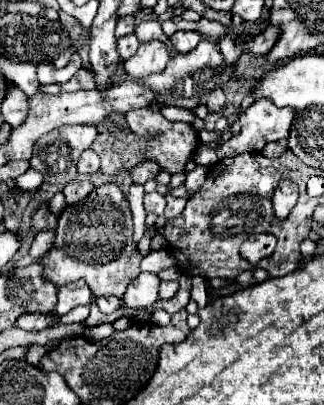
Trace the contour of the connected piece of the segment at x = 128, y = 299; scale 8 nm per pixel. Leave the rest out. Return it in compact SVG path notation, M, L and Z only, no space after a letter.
M141 272L133 284L129 284L125 296L123 296L123 304L127 304L129 308L149 308L159 300L159 278L151 278L149 272Z

